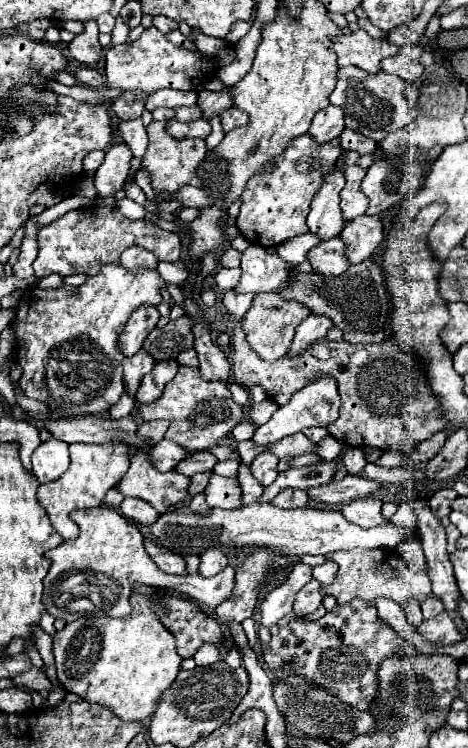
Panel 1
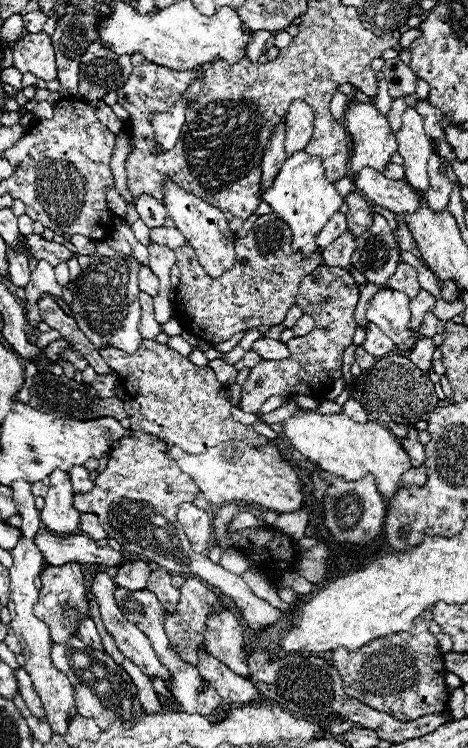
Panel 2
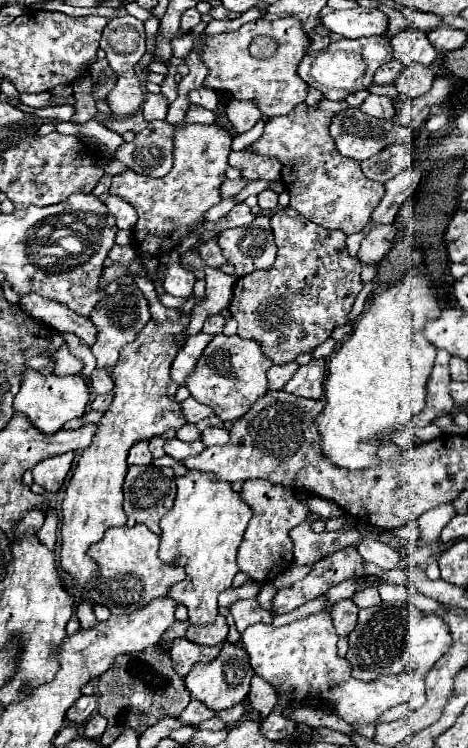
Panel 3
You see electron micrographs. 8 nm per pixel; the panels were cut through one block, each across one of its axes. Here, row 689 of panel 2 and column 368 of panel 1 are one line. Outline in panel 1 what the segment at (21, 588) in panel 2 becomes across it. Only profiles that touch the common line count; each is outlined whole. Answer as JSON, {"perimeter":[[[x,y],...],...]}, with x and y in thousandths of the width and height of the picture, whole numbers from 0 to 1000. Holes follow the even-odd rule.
{"perimeter":[[[756,40],[748,45],[718,48],[709,67],[722,72],[722,88],[765,88],[791,99],[812,96],[816,78],[850,72],[855,64],[829,53],[803,53],[778,40]]]}

